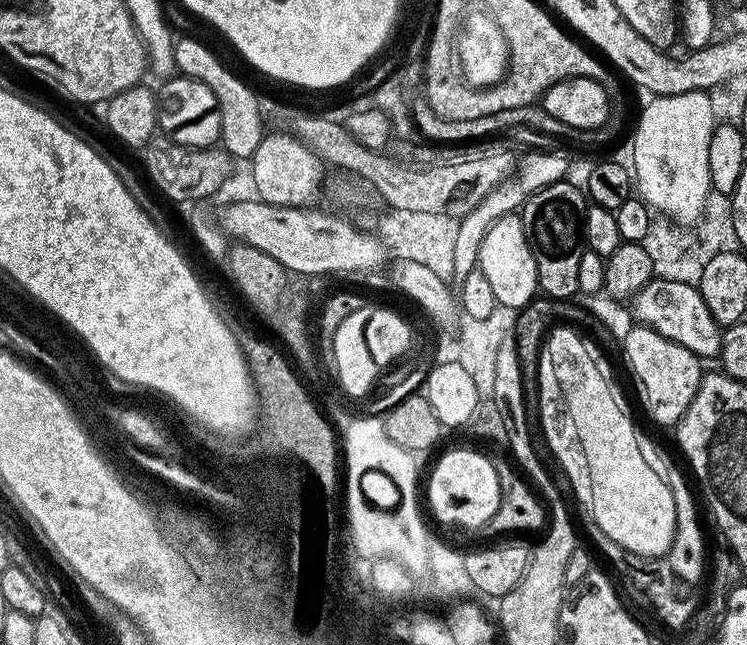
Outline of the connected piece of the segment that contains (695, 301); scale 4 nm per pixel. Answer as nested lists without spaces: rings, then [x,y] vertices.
[[[653,278],[639,294],[632,297],[630,307],[637,325],[654,329],[658,334],[670,338],[670,342],[686,346],[686,350],[698,357],[719,357],[722,329],[710,314],[697,285]]]

